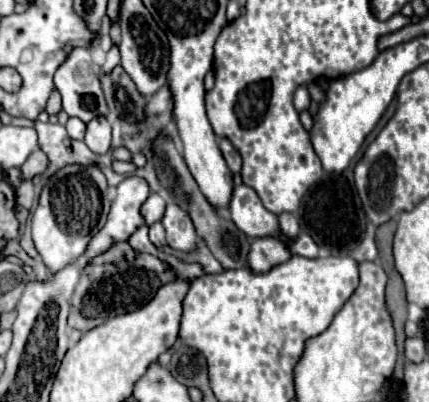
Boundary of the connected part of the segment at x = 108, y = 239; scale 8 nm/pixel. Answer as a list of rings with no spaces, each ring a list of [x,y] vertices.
[[[131,176],[131,178],[123,180],[117,186],[117,196],[111,204],[107,224],[93,236],[93,240],[89,242],[89,248],[83,256],[87,256],[91,260],[95,254],[103,252],[113,242],[127,240],[139,226],[143,226],[145,222],[139,214],[139,208],[143,206],[147,196],[149,196],[149,184],[143,178]]]

